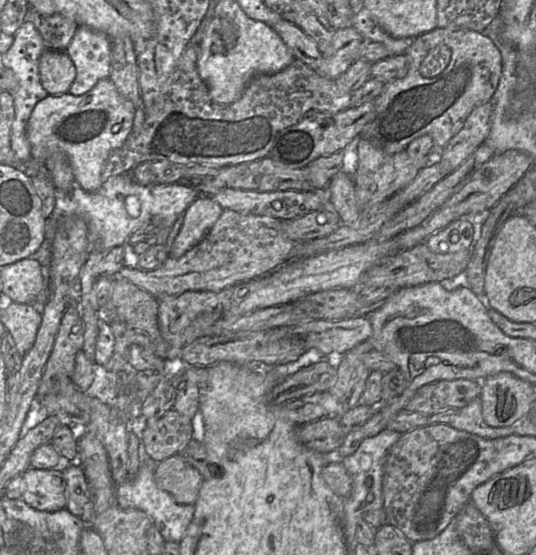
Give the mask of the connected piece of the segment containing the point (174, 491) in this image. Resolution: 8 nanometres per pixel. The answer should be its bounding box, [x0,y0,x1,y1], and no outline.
[154,453,203,505]

